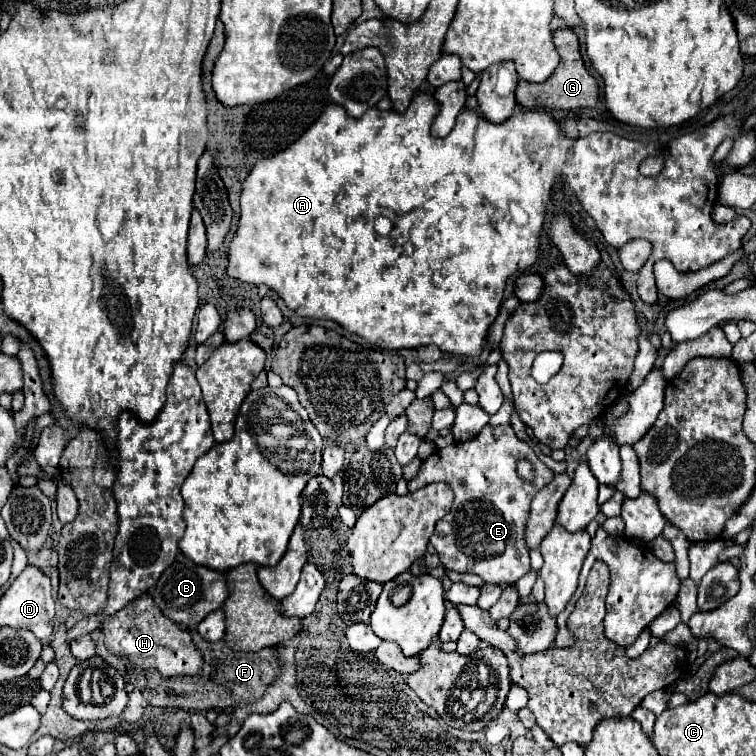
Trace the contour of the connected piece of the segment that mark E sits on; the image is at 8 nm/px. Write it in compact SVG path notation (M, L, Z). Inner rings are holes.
M510 424L484 426L482 432L470 442L452 442L434 450L422 464L416 478L408 482L408 492L432 484L444 482L452 486L454 502L450 512L438 520L430 544L436 548L444 568L454 572L472 572L486 584L514 584L530 570L528 546L526 546L526 520L530 516L530 502L534 494L554 478L554 472L546 468L534 454L534 450L522 442ZM518 460L530 460L536 470L534 482L524 482L516 474Z

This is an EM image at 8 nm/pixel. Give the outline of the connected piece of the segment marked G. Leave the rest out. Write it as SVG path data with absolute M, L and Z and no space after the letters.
M572 28L554 30L554 44L556 44L556 50L562 58L558 70L542 84L532 84L532 82L520 80L518 88L516 88L518 104L524 106L524 108L550 108L550 110L576 110L576 108L596 106L596 102L598 102L598 82L584 66L578 36L574 34L574 30Z

